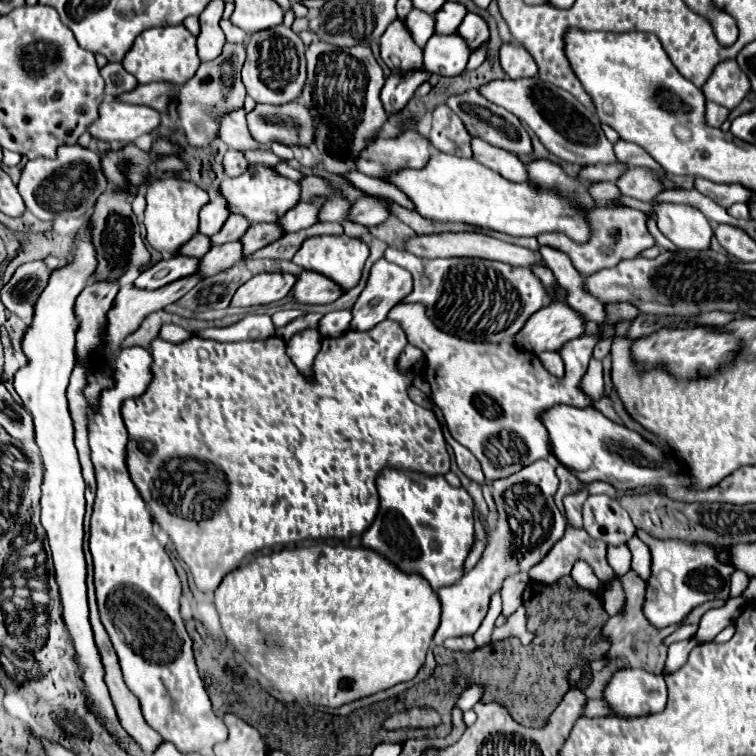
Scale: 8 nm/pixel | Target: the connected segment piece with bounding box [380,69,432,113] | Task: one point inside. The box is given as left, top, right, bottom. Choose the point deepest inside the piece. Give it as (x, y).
(399, 88)

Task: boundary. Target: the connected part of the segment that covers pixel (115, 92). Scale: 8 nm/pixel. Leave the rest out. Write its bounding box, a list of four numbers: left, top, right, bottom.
[100,63,138,97]

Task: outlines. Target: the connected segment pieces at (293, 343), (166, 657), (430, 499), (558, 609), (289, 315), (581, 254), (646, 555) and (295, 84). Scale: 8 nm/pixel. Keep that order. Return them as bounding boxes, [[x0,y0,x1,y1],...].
[[286,329,320,379],[88,345,228,753],[362,467,474,591],[406,577,608,727],[272,309,302,327],[537,207,654,277],[626,535,650,581],[242,25,306,105]]

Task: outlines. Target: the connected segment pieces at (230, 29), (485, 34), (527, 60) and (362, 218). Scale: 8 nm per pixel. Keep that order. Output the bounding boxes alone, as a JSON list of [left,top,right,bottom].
[[220,19,246,43],[458,13,490,49],[500,43,538,77],[348,199,388,227]]

